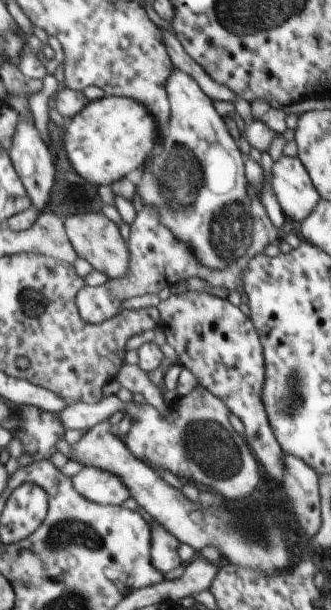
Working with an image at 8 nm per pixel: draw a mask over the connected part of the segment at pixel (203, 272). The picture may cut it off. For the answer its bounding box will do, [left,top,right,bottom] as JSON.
[78,206,247,325]

